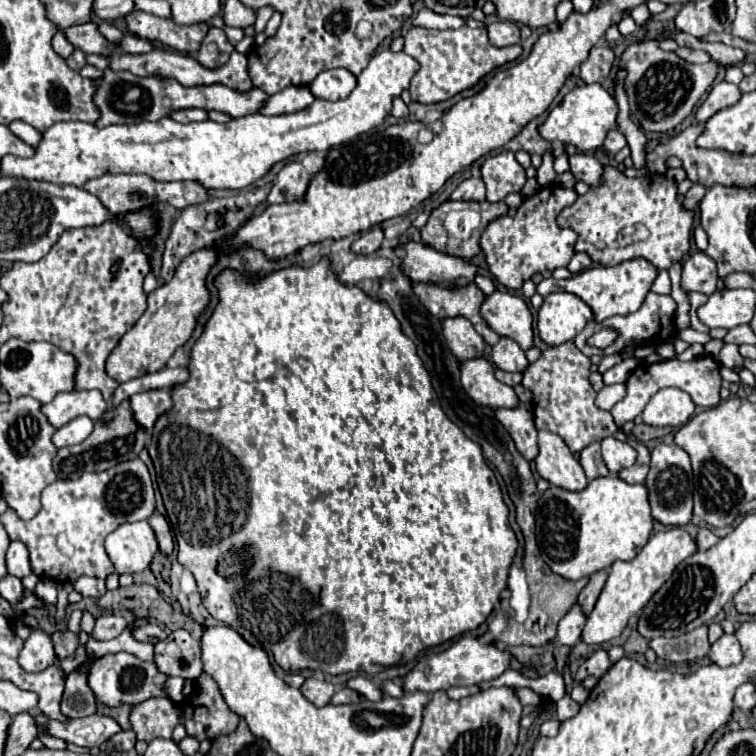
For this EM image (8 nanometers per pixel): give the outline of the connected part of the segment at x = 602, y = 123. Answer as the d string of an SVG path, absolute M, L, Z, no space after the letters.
M583 84L583 86L573 88L561 100L561 104L557 104L549 112L545 122L539 126L539 134L549 142L559 140L563 144L571 144L571 146L585 152L585 150L593 150L593 148L603 146L603 140L605 140L607 132L611 128L617 128L615 118L617 118L615 98L601 84Z

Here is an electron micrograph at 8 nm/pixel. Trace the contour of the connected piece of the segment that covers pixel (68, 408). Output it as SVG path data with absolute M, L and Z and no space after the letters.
M99 390L89 392L63 392L57 394L53 402L43 404L43 416L53 428L61 428L77 416L89 416L91 420L99 420L105 414L107 402L103 400Z

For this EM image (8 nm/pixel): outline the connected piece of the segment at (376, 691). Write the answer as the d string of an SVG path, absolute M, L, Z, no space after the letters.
M363 676L349 678L345 686L347 686L347 688L351 688L351 690L357 690L357 692L359 692L359 694L363 694L367 700L381 700L381 698L383 698L381 688L379 688L379 686L375 686L371 680L363 678Z

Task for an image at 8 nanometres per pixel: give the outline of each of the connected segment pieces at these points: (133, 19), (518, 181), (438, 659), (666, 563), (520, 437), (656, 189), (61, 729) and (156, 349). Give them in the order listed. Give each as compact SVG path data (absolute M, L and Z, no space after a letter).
M135 10L127 16L127 28L139 38L145 38L151 42L157 40L163 46L169 46L177 52L195 54L209 30L209 24L195 24L195 26L181 28L173 24L173 20L169 18L159 18L159 16Z
M501 152L483 162L481 178L487 186L487 200L499 202L511 192L521 192L525 184L525 170L519 166L513 152Z
M461 636L443 652L427 652L417 664L403 676L403 690L407 692L427 692L433 694L437 690L449 690L451 686L473 686L485 680L493 680L501 676L511 662L511 654L495 648L493 644L481 644L477 636Z
M669 528L665 532L653 534L633 560L627 560L627 562L617 560L611 566L609 578L599 594L599 600L593 612L587 616L587 624L581 632L581 642L600 645L611 638L617 638L625 630L629 618L637 616L645 608L651 596L671 578L677 564L683 562L693 552L697 552L695 540L683 528Z
M523 402L515 408L497 408L495 418L507 428L517 450L527 460L533 460L537 456L537 428L533 424L531 408Z
M613 166L603 168L603 180L595 188L589 188L587 194L579 196L571 206L563 208L557 216L557 224L563 228L571 228L579 234L575 244L575 252L585 252L593 262L603 266L615 266L625 260L645 258L657 270L667 270L673 262L679 262L691 246L691 230L693 230L693 214L683 210L683 196L677 194L675 180L669 180L661 174L647 174L645 178L627 178Z
M93 714L87 718L77 718L67 722L49 720L45 726L45 732L65 742L73 742L77 746L95 748L95 746L101 746L105 740L109 740L113 734L121 732L121 726L111 716Z
M205 248L189 254L177 268L171 282L155 288L147 298L147 310L135 322L135 326L119 340L115 350L109 354L105 362L105 372L117 380L127 382L131 378L143 376L147 372L159 372L165 368L167 360L173 356L177 348L181 348L193 334L195 320L199 312L209 302L209 292L205 288L205 278L211 264L217 260L215 248Z

